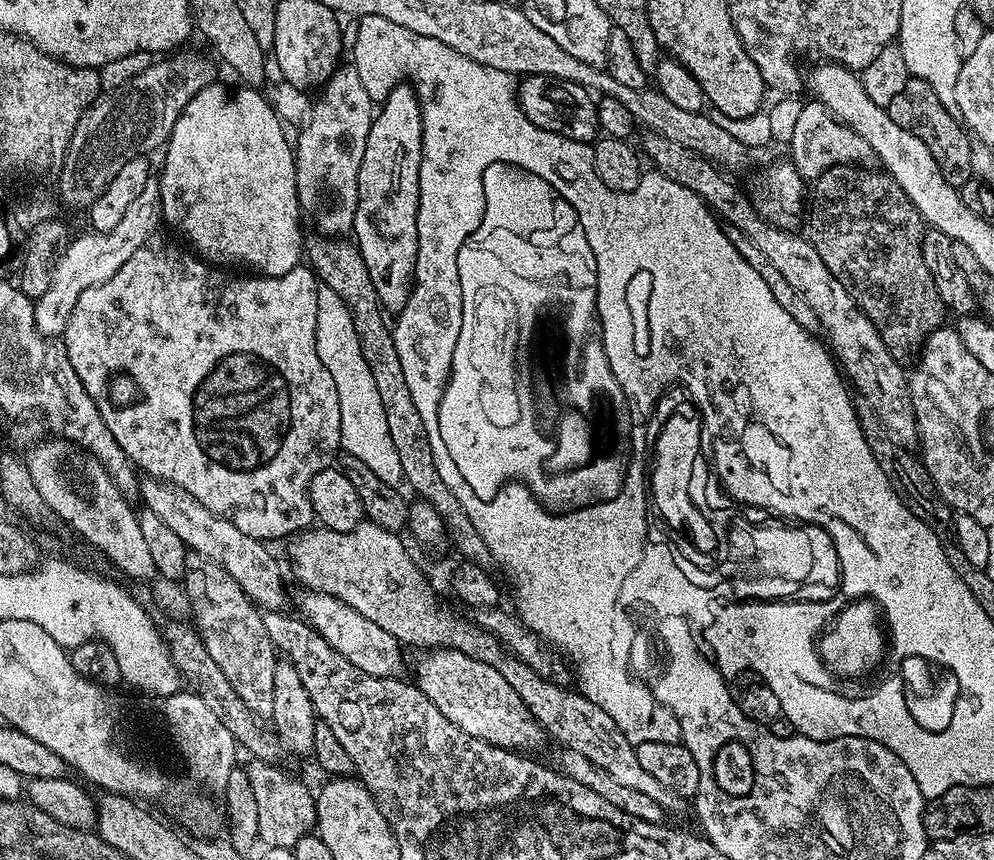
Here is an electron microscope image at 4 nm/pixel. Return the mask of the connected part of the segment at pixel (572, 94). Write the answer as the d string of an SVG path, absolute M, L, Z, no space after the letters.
M526 76L519 81L518 99L521 110L534 126L583 144L597 139L600 123L596 117L596 100L588 89L553 76Z

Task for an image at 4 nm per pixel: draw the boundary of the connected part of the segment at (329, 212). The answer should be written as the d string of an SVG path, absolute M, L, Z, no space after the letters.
M341 63L336 73L323 85L324 97L313 106L311 121L299 129L300 137L294 140L296 158L296 185L301 213L312 219L317 233L333 238L344 238L351 233L354 214L358 210L358 170L362 166L362 154L366 154L366 138L370 138L370 126L374 119L374 101L366 94L362 78L352 63Z

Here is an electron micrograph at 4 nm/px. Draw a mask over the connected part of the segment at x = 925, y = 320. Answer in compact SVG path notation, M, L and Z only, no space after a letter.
M836 164L814 181L810 188L812 205L809 203L806 208L807 235L822 262L826 262L826 270L850 289L857 306L870 322L874 322L882 342L886 342L886 350L890 350L894 359L908 362L923 349L929 334L945 323L946 309L934 286L932 269L926 266L922 254L924 221L892 176L883 170L871 172L870 169L855 164Z

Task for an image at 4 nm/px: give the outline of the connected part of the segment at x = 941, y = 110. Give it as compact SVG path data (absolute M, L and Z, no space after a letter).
M910 78L906 82L906 86L902 86L900 93L894 97L894 102L890 102L887 110L890 118L894 118L894 122L898 122L898 126L902 126L902 130L910 130L910 134L914 134L918 138L922 138L922 142L926 142L930 154L934 154L934 158L942 170L944 180L950 182L950 186L960 189L964 183L973 179L973 141L963 123L950 111L949 105L941 102L938 94L925 80Z

